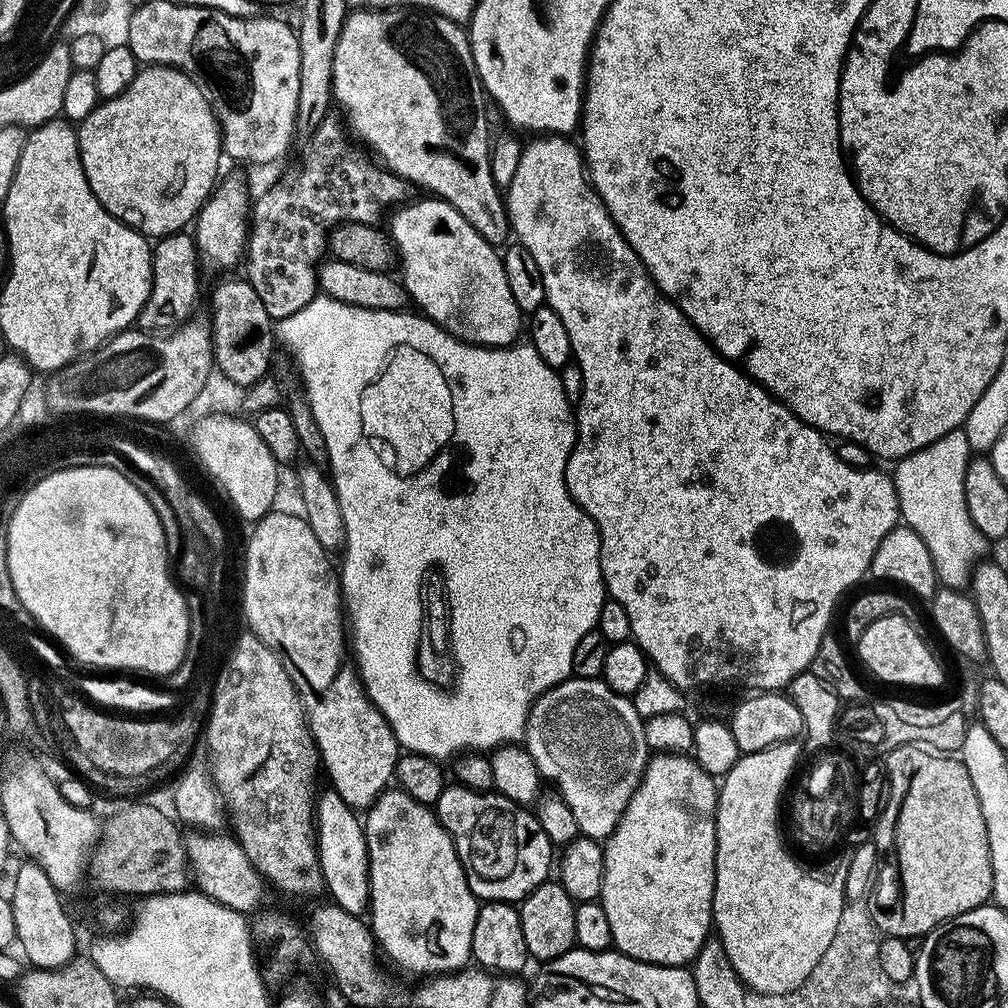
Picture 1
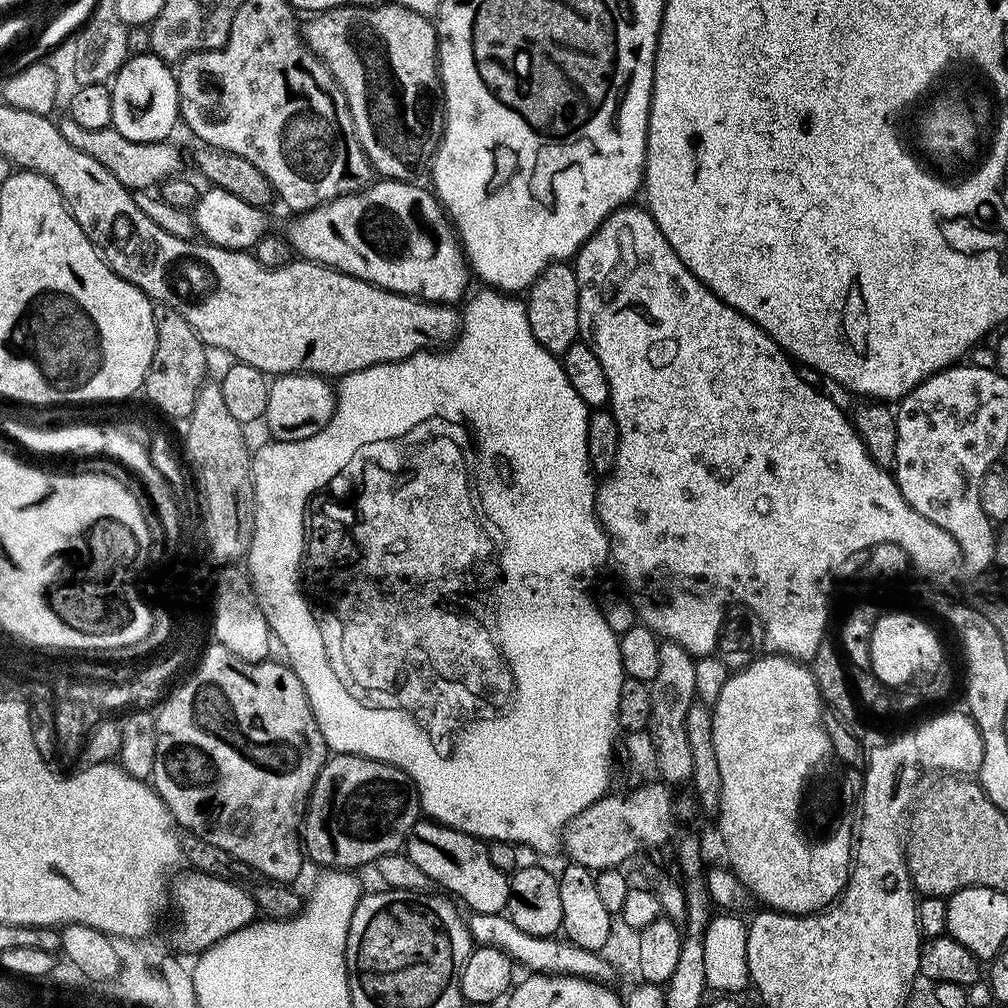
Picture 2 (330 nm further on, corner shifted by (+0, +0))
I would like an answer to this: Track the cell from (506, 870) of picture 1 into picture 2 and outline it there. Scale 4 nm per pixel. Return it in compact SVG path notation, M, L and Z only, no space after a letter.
M421 818L407 838L406 853L411 862L432 880L433 885L441 884L445 893L453 892L448 894L461 905L464 903L473 913L494 915L507 909L509 877L500 872L494 862L490 862L485 841L462 830L438 824L431 818Z

